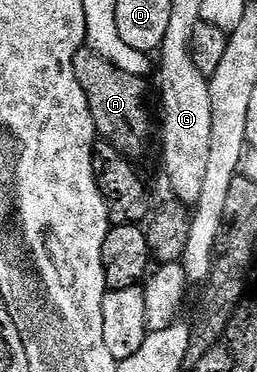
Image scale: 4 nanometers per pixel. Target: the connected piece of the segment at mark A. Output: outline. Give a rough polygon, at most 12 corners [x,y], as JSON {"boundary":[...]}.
{"boundary":[[90,47],[73,71],[96,134],[132,158],[147,149],[144,78]]}

